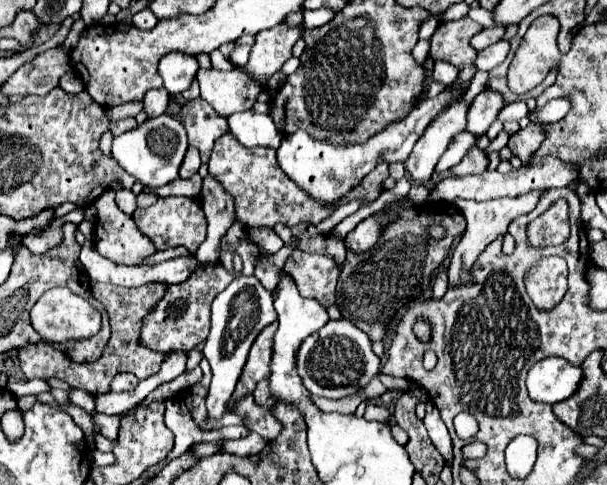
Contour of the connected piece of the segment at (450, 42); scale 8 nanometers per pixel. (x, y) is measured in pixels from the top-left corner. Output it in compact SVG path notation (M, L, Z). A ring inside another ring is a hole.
M461 18L443 22L431 38L431 56L459 68L457 84L469 84L473 74L477 72L477 68L473 68L477 50L471 46L471 38L481 30L481 24L473 22L471 18Z

